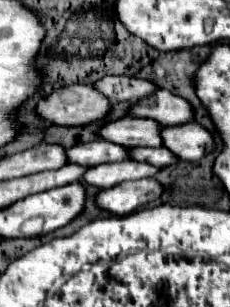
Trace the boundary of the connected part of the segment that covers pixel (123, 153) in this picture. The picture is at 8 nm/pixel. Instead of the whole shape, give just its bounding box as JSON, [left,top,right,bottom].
[66,139,128,167]

